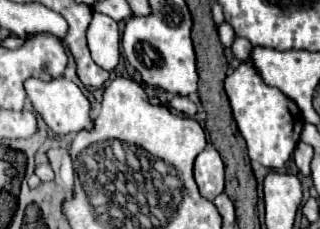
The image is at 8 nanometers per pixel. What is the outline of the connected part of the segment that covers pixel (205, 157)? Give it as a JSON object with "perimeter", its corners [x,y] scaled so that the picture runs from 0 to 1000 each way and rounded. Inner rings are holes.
{"perimeter":[[[647,629],[609,699],[609,795],[622,803],[628,856],[647,873],[666,873],[697,838],[697,699],[659,629]]]}

